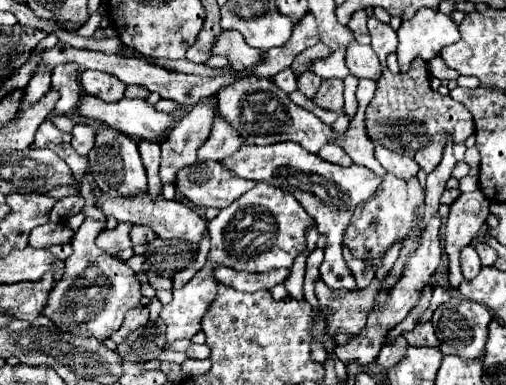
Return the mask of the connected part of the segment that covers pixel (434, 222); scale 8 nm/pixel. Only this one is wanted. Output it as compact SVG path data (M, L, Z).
M447 142L445 146L445 154L443 154L443 160L441 164L431 172L427 174L427 188L425 188L425 204L423 204L423 222L425 222L425 228L423 228L423 234L421 234L421 240L419 240L419 248L409 256L407 264L405 264L405 270L403 270L403 276L399 278L399 282L391 288L389 294L381 292L373 304L373 310L369 312L369 322L367 322L367 328L355 336L347 346L335 346L333 350L333 356L345 364L351 364L351 362L357 362L361 368L365 368L367 364L371 364L379 350L383 348L385 344L385 338L387 338L387 332L391 328L395 328L401 320L407 318L407 314L417 306L419 298L421 298L421 292L423 288L429 284L429 278L431 274L437 270L439 266L439 260L441 260L441 242L439 242L439 228L441 228L441 216L439 216L439 198L445 190L445 182L449 180L451 176L451 170L455 166L455 156L453 156L453 144Z

